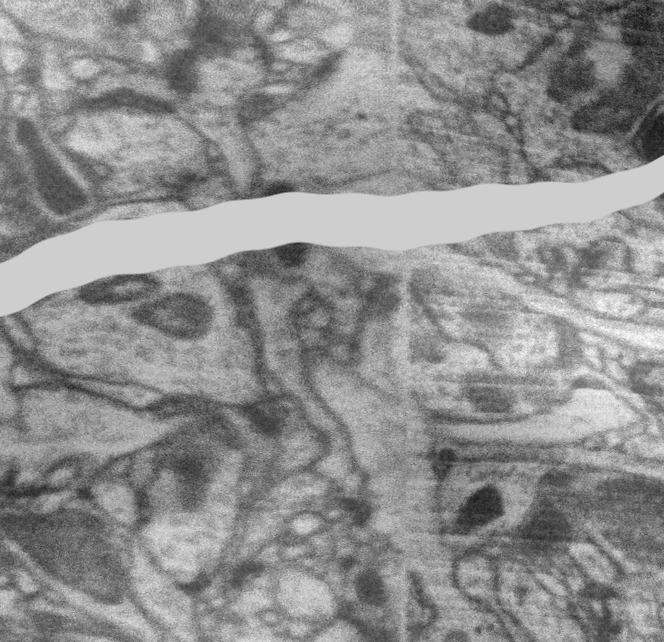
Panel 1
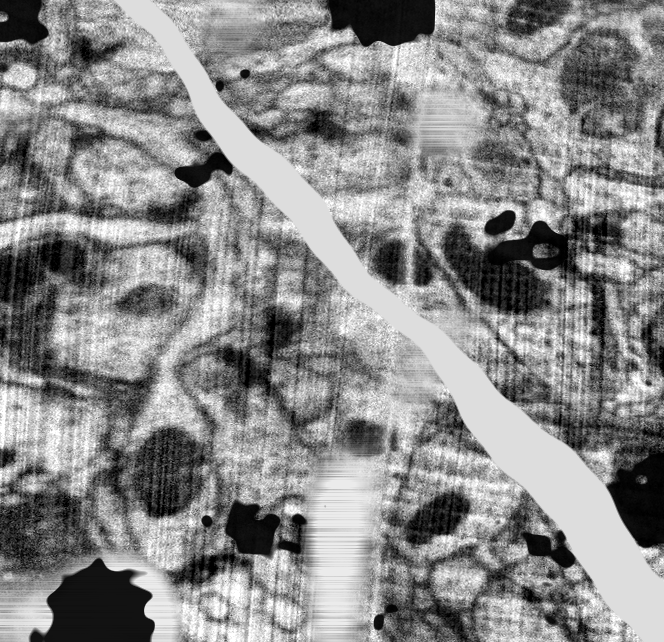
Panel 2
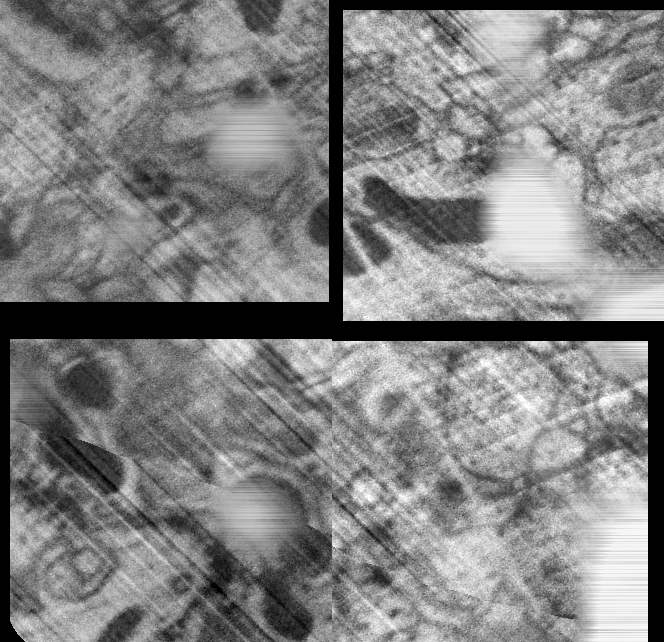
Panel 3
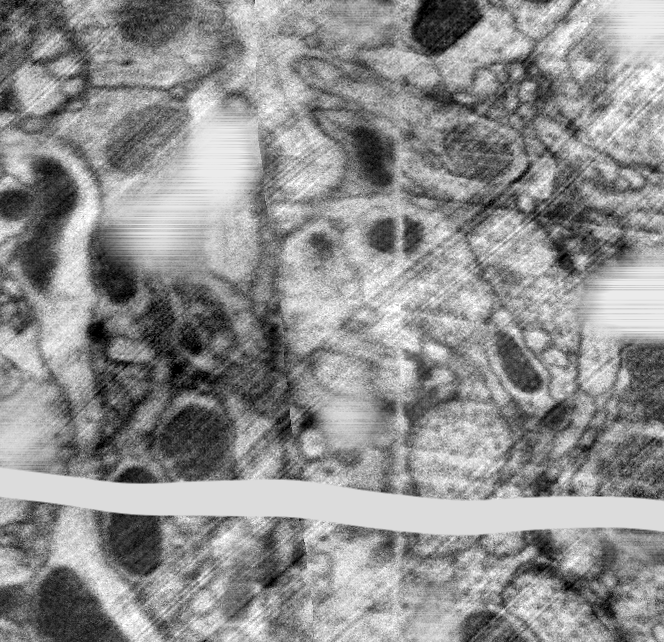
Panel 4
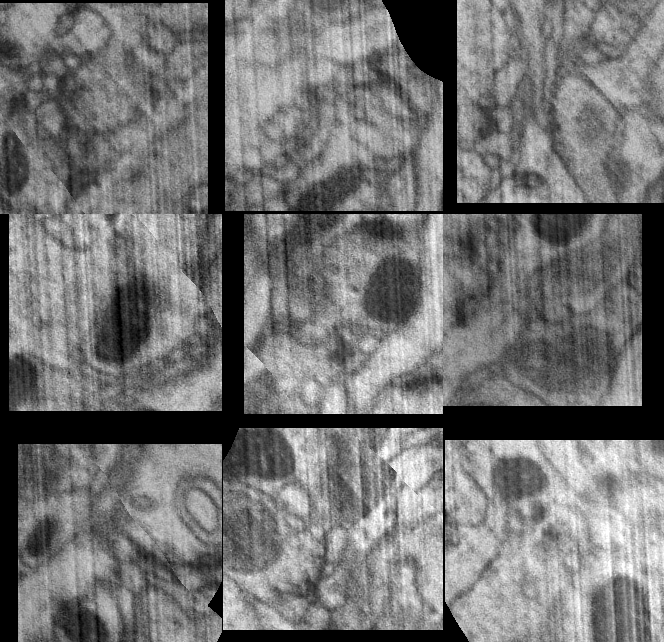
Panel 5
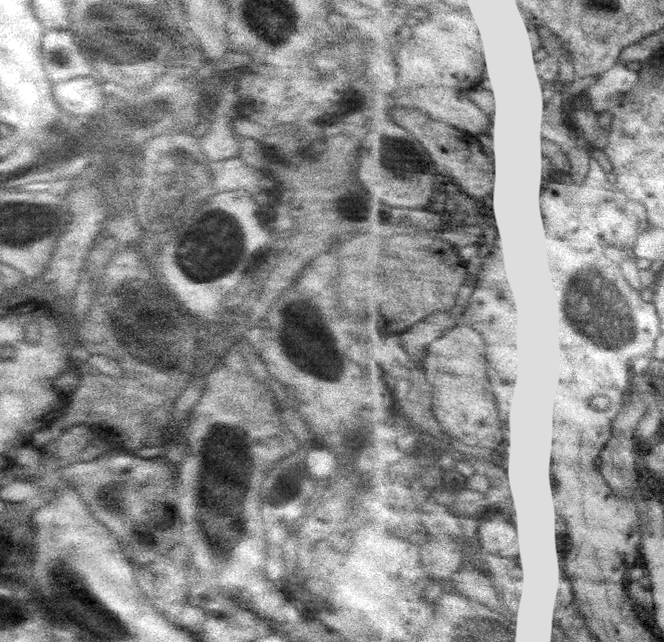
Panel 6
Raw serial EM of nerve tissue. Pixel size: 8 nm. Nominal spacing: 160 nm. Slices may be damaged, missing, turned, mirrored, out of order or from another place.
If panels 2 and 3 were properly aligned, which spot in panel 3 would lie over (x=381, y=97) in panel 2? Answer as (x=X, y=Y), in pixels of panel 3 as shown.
(x=232, y=104)

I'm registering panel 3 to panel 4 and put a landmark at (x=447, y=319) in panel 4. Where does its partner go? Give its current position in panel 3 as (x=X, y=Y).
(x=442, y=295)

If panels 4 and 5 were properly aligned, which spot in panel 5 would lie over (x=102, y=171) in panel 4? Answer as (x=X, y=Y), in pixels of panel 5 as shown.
(x=620, y=359)

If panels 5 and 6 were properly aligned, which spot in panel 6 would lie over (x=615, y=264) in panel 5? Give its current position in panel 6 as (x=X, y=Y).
(x=145, y=242)

